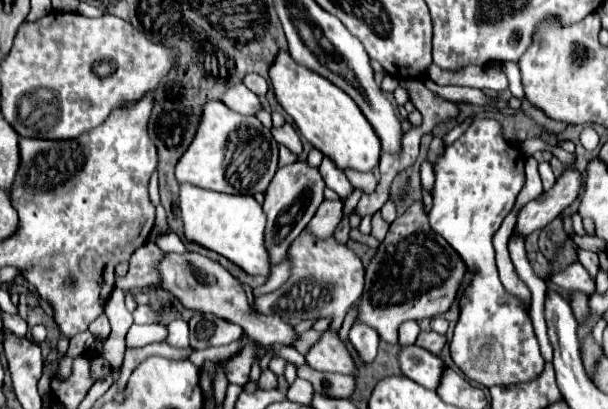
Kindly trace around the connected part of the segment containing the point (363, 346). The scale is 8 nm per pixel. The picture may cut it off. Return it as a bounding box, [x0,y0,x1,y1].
[348,326,378,366]

